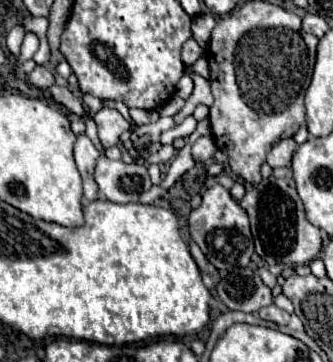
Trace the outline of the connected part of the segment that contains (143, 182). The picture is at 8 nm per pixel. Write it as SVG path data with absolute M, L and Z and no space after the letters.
M100 156L96 162L94 180L100 194L118 204L138 202L140 194L152 186L146 166L124 164L122 160L110 160L106 156Z

